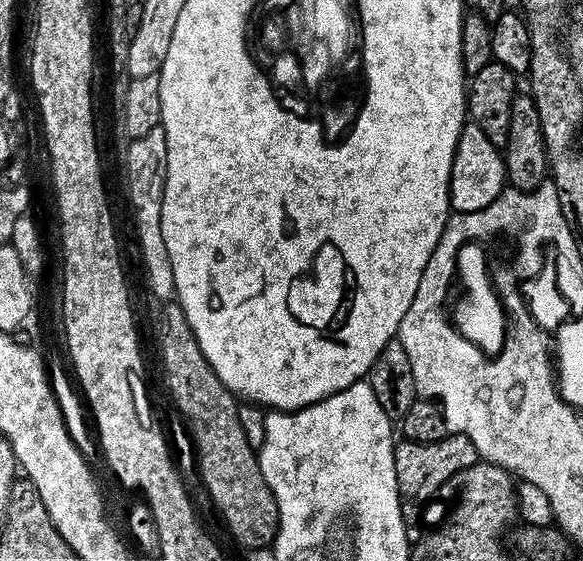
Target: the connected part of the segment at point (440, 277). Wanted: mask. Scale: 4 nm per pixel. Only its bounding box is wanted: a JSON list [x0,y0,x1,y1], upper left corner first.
[423,228,548,364]

